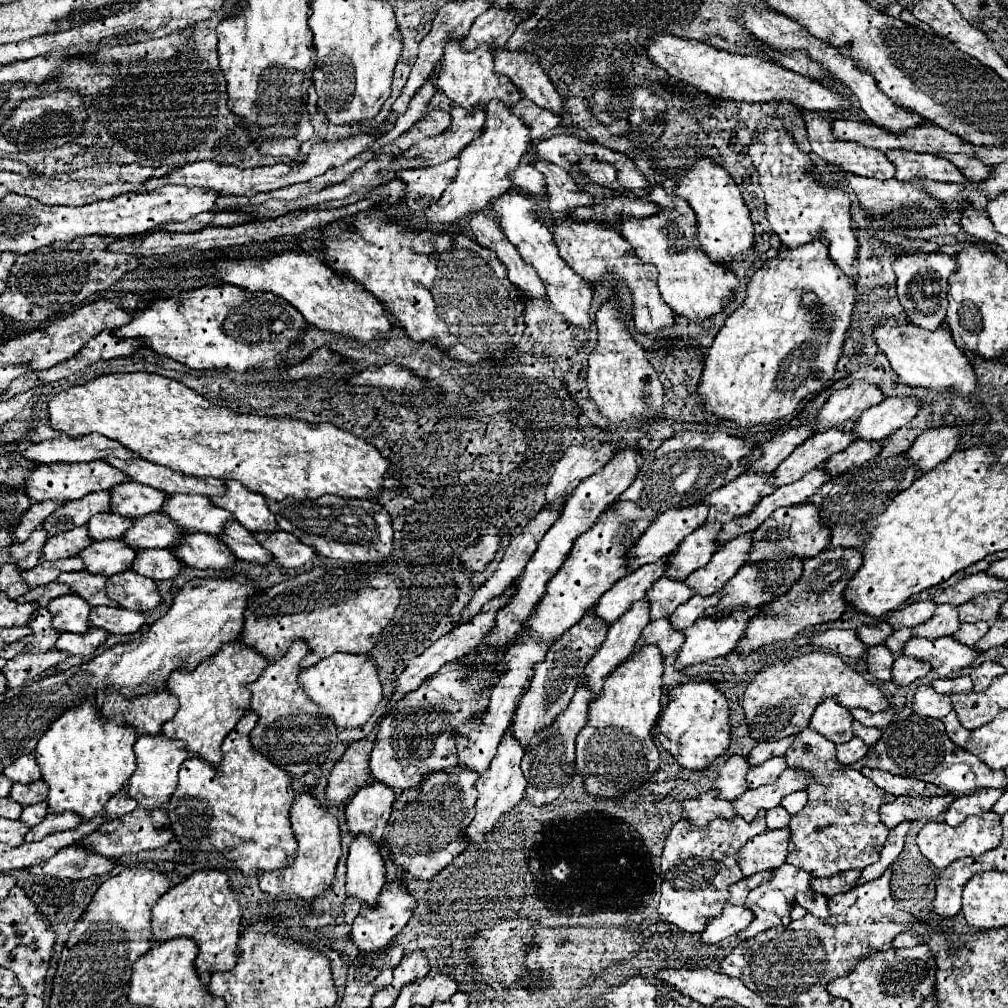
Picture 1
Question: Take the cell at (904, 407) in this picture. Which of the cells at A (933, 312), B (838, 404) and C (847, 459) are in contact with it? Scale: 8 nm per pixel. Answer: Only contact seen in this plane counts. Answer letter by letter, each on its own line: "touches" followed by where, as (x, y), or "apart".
A: apart
B: touches (868, 408)
C: touches (871, 440)

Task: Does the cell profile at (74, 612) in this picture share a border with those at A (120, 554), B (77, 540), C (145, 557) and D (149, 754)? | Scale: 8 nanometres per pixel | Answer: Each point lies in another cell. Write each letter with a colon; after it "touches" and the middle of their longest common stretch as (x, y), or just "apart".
A: apart
B: apart
C: apart
D: apart

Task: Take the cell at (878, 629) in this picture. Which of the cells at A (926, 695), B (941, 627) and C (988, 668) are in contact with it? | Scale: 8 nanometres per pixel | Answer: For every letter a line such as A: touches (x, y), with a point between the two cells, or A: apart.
A: apart
B: apart
C: apart

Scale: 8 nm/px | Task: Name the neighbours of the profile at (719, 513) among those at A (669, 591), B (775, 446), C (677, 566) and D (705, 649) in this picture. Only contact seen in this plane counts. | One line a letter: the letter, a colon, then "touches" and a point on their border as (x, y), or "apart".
A: apart
B: touches (759, 472)
C: touches (715, 520)
D: apart

